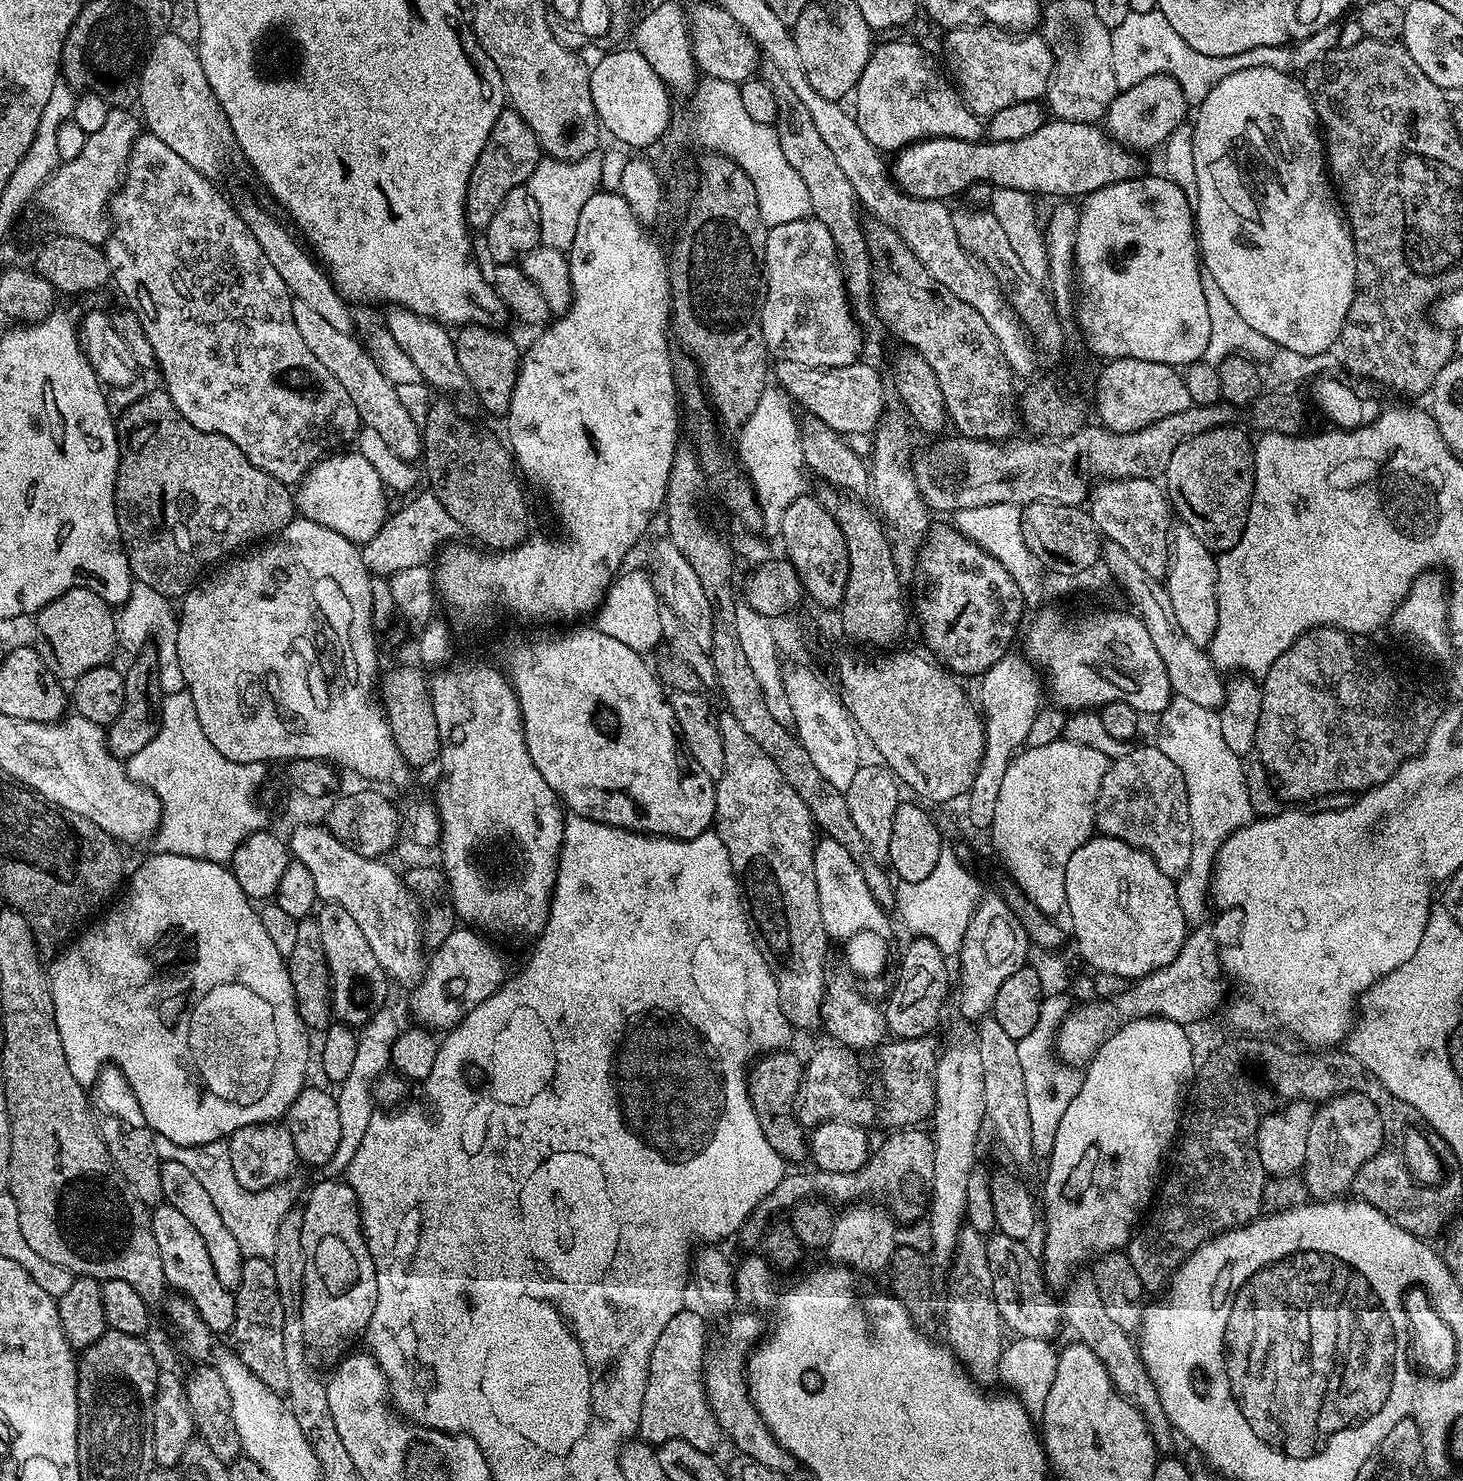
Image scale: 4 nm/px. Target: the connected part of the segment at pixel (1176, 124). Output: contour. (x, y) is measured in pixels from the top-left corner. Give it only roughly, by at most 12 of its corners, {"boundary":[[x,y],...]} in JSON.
{"boundary":[[1173,76],[1117,93],[1106,131],[1125,149],[1159,149],[1190,105]]}

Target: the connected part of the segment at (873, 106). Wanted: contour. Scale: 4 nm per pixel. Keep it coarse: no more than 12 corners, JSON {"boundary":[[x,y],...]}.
{"boundary":[[918,45],[873,47],[854,115],[881,153],[985,139]]}

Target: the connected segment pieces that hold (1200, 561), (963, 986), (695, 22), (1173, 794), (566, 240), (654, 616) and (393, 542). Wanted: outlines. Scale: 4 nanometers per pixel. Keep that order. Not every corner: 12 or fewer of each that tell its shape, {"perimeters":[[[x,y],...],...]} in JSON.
{"perimeters":[[[1170,532],[1166,587],[1178,626],[1207,649],[1218,624],[1217,557]],[[985,895],[958,953],[954,1000],[991,1013],[1002,982],[1025,967],[1021,913]],[[714,2],[687,9],[697,69],[753,79],[755,42]],[[1155,746],[1111,761],[1094,828],[1190,866],[1182,770]],[[602,154],[539,161],[526,186],[541,243],[568,250]],[[621,571],[595,627],[630,650],[660,646],[661,597],[644,572]],[[424,488],[361,547],[371,575],[428,564],[459,524]]]}

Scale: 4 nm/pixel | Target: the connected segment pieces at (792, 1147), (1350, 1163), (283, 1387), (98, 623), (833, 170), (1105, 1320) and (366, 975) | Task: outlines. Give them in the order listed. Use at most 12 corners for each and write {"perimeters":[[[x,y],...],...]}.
{"perimeters":[[[765,1052],[748,1094],[766,1142],[786,1162],[810,1152],[794,1119],[805,1061]],[[1323,1101],[1302,1179],[1313,1201],[1343,1197],[1384,1151],[1379,1104]],[[249,1256],[230,1347],[287,1393],[286,1313],[271,1259]],[[66,590],[34,623],[60,678],[109,663],[113,605]],[[765,63],[778,146],[830,230],[855,315],[874,312],[874,273],[854,186],[810,110]],[[1092,1275],[1062,1292],[1062,1316],[1142,1414],[1157,1449],[1174,1429],[1137,1341],[1109,1317]],[[353,916],[315,917],[332,979],[332,1014],[363,1026],[390,981]]]}

